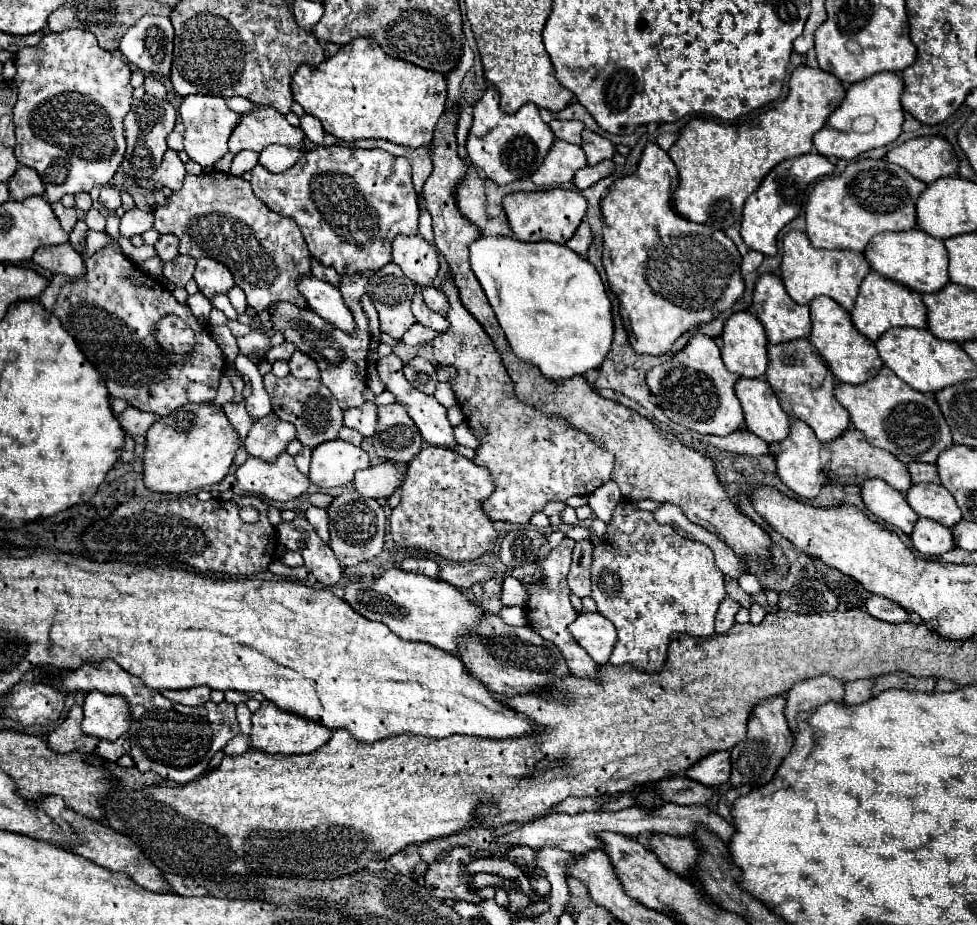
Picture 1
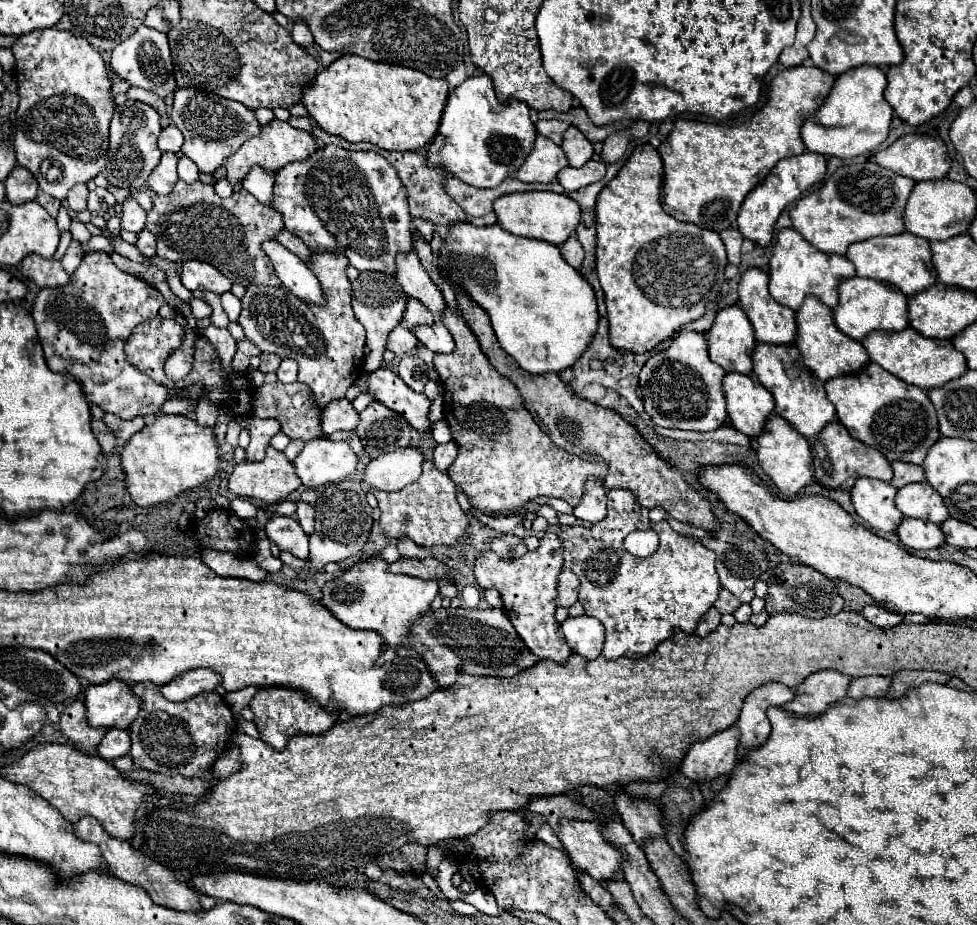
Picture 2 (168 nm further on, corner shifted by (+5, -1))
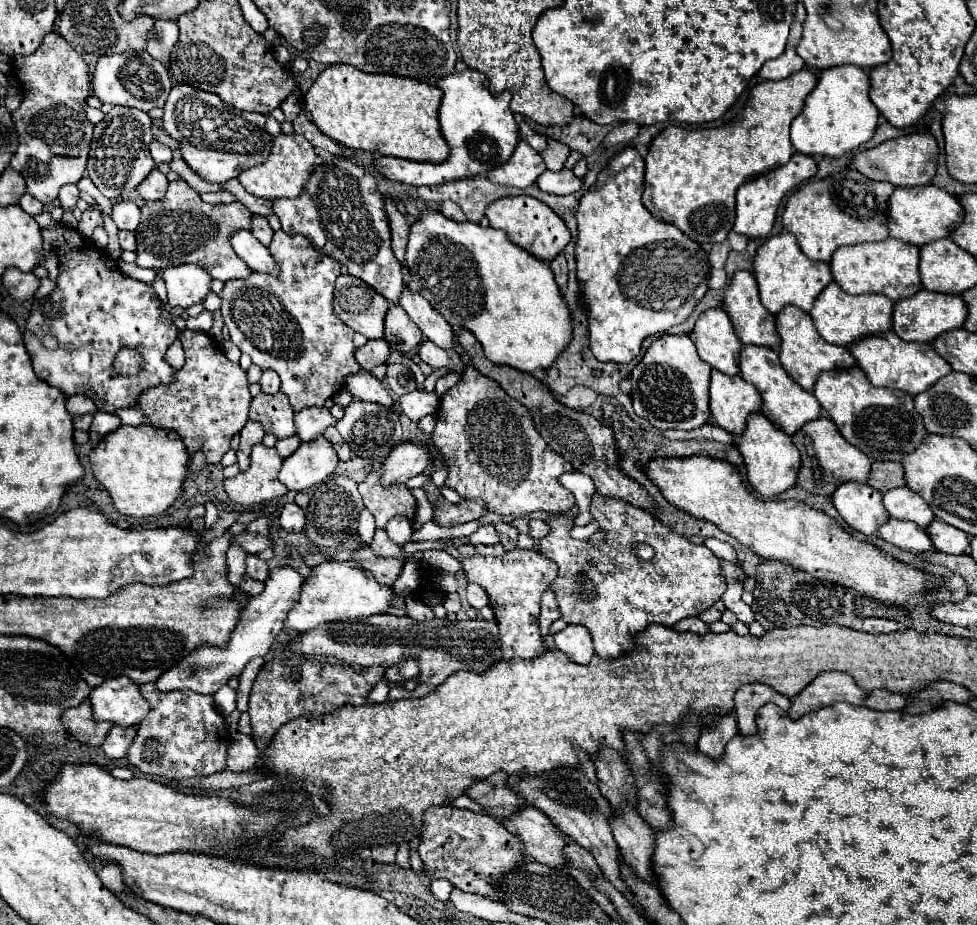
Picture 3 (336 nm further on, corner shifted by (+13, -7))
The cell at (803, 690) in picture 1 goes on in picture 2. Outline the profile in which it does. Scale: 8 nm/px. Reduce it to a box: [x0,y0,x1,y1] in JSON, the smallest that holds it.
[784,671,852,715]

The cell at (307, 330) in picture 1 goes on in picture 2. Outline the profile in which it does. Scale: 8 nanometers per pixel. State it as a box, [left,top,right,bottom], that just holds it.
[240,253,366,407]

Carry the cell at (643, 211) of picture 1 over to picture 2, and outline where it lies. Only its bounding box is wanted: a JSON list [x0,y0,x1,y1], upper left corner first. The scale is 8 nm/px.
[596,143,728,353]

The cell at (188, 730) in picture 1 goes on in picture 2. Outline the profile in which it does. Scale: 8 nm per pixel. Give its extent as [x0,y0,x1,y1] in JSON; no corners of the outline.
[130,681,234,777]

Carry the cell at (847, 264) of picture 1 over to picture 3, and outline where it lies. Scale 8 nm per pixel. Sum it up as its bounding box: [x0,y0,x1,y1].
[754,233,832,315]

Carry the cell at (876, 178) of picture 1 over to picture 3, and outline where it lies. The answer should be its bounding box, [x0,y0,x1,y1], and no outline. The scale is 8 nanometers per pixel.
[782,169,894,263]

